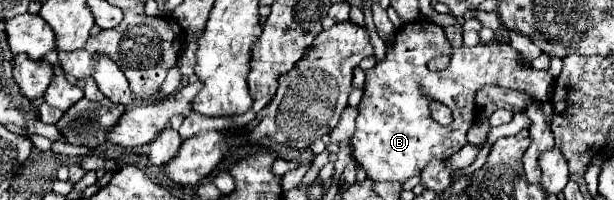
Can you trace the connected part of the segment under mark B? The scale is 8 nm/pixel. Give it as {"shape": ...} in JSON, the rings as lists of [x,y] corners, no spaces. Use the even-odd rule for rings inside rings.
{"shape":[[[417,19],[397,29],[393,43],[387,43],[387,57],[379,61],[373,69],[365,73],[365,91],[359,103],[359,115],[355,133],[351,139],[353,159],[365,169],[371,181],[407,181],[413,175],[419,175],[429,159],[449,159],[467,143],[467,129],[477,121],[477,103],[475,95],[485,85],[497,85],[505,89],[523,91],[537,101],[549,101],[553,95],[553,77],[549,71],[537,71],[531,67],[531,61],[513,49],[505,39],[493,39],[487,45],[475,45],[453,49],[443,29],[427,19]],[[439,55],[449,55],[449,67],[443,71],[429,71],[427,61]],[[429,101],[439,101],[447,105],[453,113],[453,123],[449,127],[439,125],[431,119]]]}

